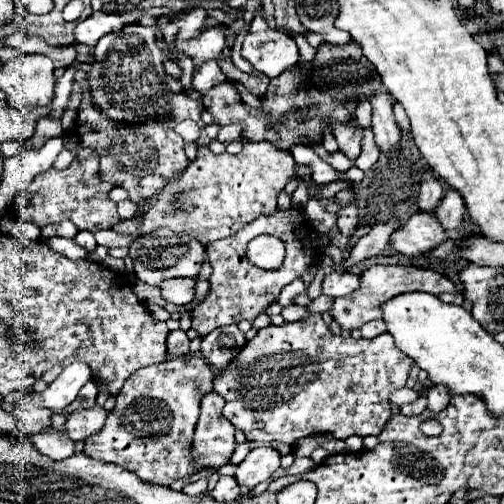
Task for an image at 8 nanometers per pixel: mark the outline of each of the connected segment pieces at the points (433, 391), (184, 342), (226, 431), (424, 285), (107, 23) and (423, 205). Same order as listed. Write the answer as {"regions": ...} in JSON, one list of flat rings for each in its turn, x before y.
{"regions":[[[431,387,427,401,429,401,429,409,433,413,439,413,449,403,449,391,445,391,445,387]],[[181,329,169,331,169,335,167,335,167,351,169,351,169,355,185,355,185,353,189,353,189,337,185,335,185,331,181,331]],[[215,391,201,399,201,417,195,429,193,461,205,467,229,463,235,449,235,427,223,417,223,399]],[[374,265,361,273,359,291,353,291,353,295,347,295,347,297,337,297,333,301,331,317,337,321,337,325,341,329,349,329,349,331,361,329,365,323,369,323,373,319,381,319,381,303,385,303,387,299,391,299,395,295,409,293,409,291,425,291,431,295,441,295,441,293,455,291,455,285,447,277,443,277,431,269,419,269,415,266]],[[93,11,91,17,87,17,85,21,79,21,75,27,75,39,77,43,95,47,97,41,113,31,121,31,123,23,119,19,119,15,109,15,103,11]],[[425,171,425,181,421,183,421,191,419,191,419,209,425,213,433,213,437,203,443,197,443,189,439,185,437,179,433,179,431,171]]]}

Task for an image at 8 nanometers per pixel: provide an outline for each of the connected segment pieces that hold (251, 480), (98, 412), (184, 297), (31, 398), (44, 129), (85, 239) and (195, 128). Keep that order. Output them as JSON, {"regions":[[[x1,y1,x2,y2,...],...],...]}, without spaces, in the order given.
{"regions":[[[273,447,253,449,241,465,237,465,235,479,241,487,253,489,261,481,267,481,275,469,279,469,279,453]],[[95,405,95,407,89,407,89,409,77,409,75,413,71,413,67,417,65,433,73,441,87,439,89,435,97,433,103,427,105,419,107,419,107,411,103,409,103,405]],[[167,279,165,283,161,283,161,291,163,291,165,301,169,301,169,303,175,303,179,307,189,305,193,301,193,295,195,295,195,279]],[[31,393,27,397,23,397,19,401,19,405,13,409,13,415,19,421,19,435,35,435,41,433,43,429,51,427,51,415,53,411,49,411,43,403,41,403,41,395,39,393]],[[45,115,45,117,41,117,39,121,37,121,37,127,35,127,35,139,27,139,23,145,27,147,27,149,39,149,43,143,45,143,45,139,51,139,51,137,63,137,65,135,65,131,63,131,63,127,61,127,61,121,57,121,57,119,53,119,51,115]],[[79,231,79,233,75,235,75,241,77,241,83,249,87,249,89,253,97,247,97,243,95,243,95,235,93,235,91,231]],[[179,121,177,127,175,127,175,131,177,131,187,143,195,143,195,141,199,139,199,135,201,135,201,129,199,129,199,125,197,125,195,121]]]}

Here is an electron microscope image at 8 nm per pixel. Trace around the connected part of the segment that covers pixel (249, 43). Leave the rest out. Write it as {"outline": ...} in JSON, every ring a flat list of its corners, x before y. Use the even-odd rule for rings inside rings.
{"outline":[[255,15,251,25,253,27,243,41,241,57,257,71,273,79,299,63,299,49,291,35,265,27,267,23,259,15]]}

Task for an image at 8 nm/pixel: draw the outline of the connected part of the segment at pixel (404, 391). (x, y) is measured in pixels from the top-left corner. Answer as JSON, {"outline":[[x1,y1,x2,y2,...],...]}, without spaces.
{"outline":[[401,387,401,389,397,389,397,391,393,391,393,393,389,395,389,403,401,407,401,405,405,405,405,403,413,403,413,401,417,399,417,395,419,395,419,393,413,391,413,389,409,389,409,387]]}

